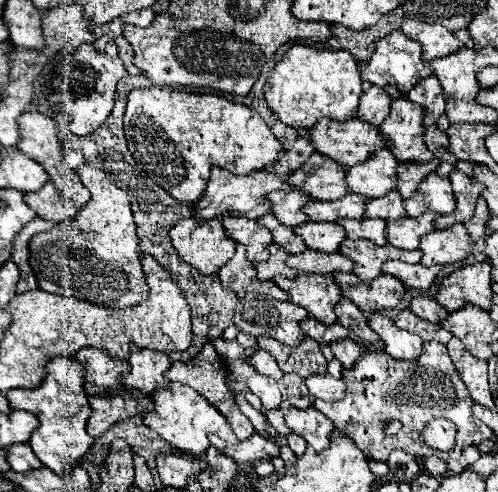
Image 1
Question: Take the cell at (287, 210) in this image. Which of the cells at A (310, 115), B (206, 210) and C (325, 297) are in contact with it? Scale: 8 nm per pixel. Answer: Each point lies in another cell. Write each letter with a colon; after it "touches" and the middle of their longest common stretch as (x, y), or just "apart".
A: apart
B: touches (274, 191)
C: apart

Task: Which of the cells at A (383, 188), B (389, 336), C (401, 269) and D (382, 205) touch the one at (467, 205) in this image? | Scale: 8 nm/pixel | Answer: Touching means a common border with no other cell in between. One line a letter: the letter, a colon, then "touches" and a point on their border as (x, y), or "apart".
A: apart
B: apart
C: apart
D: apart

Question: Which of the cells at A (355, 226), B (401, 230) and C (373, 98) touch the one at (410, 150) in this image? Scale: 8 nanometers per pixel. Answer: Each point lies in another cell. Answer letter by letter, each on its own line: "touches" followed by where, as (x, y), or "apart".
A: apart
B: apart
C: touches (387, 116)

